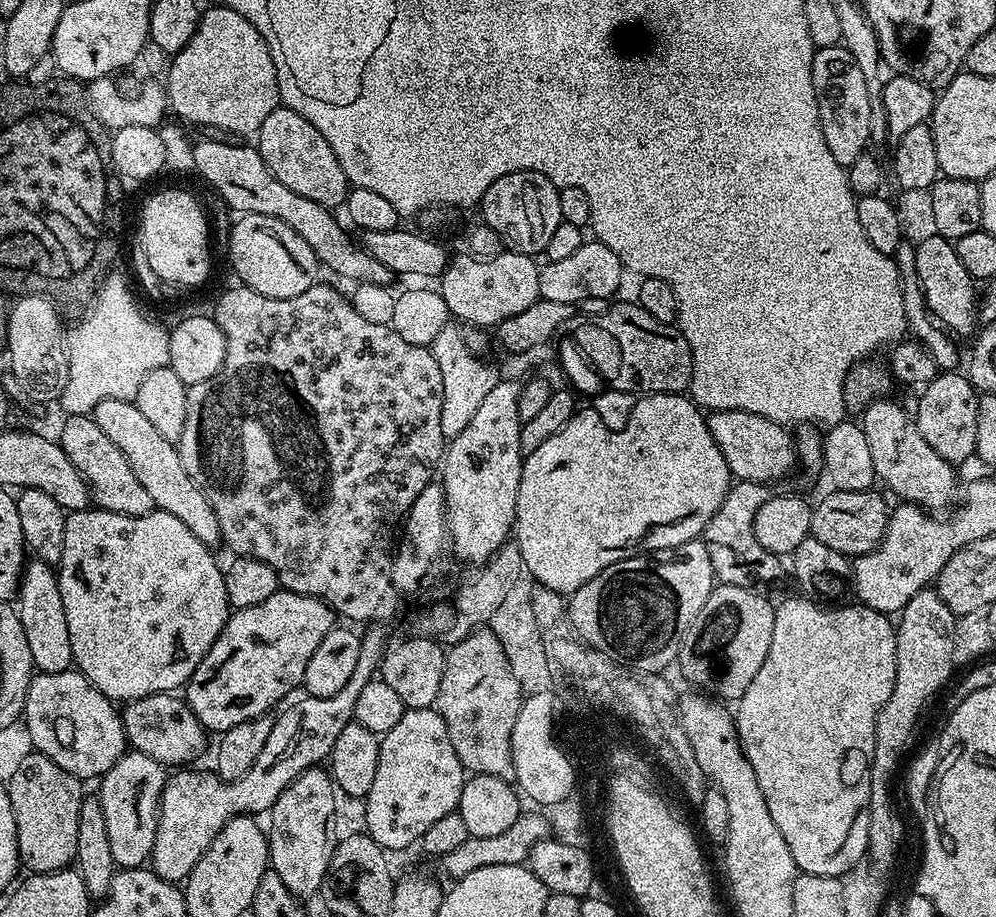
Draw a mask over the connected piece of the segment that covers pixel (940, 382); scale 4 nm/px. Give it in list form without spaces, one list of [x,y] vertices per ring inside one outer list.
[[[956,370],[941,371],[924,385],[919,396],[914,419],[922,438],[926,438],[931,449],[954,466],[960,466],[963,460],[972,460],[977,437],[978,393],[967,375]]]

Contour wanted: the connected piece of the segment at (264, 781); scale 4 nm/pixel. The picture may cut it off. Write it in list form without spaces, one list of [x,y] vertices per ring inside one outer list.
[[[372,628],[363,633],[358,666],[354,666],[354,674],[350,674],[350,682],[338,690],[330,698],[318,698],[305,695],[297,704],[289,703],[284,713],[276,716],[274,726],[270,730],[270,738],[266,738],[266,746],[262,746],[262,754],[237,780],[223,780],[215,771],[188,772],[192,770],[176,770],[164,781],[164,789],[160,795],[160,817],[156,827],[156,844],[152,847],[150,867],[164,880],[183,881],[194,870],[198,858],[218,838],[222,826],[235,816],[245,814],[267,813],[274,802],[290,786],[290,782],[298,779],[308,768],[323,765],[331,757],[334,742],[338,734],[354,720],[354,706],[358,702],[358,694],[377,675],[380,661],[384,659],[386,643],[384,632],[380,628]]]

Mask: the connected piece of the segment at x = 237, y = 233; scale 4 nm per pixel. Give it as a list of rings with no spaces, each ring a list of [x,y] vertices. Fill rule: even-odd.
[[[244,214],[232,228],[232,237],[228,240],[228,256],[232,259],[232,268],[236,271],[236,276],[241,285],[258,294],[266,294],[266,298],[294,298],[302,294],[302,290],[310,290],[310,286],[317,283],[316,268],[318,261],[314,250],[286,226],[278,218],[270,218],[266,214]]]

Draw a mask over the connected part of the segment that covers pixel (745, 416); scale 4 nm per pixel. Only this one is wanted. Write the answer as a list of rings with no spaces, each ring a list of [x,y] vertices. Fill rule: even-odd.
[[[746,410],[709,411],[706,419],[710,434],[718,442],[718,450],[722,450],[722,458],[726,458],[736,480],[771,485],[772,480],[782,479],[792,467],[797,467],[794,436],[785,425]]]

